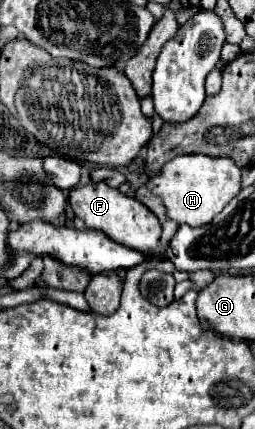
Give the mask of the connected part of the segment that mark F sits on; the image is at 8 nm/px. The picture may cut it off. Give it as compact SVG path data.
M89 182L85 186L77 186L75 190L69 192L69 204L75 216L81 218L87 228L99 230L109 238L113 238L115 242L133 246L133 250L141 250L143 254L153 254L153 250L161 240L163 228L159 218L151 210L147 210L147 206L137 202L137 198L121 194L119 190L107 186L105 182L99 182L99 184Z

